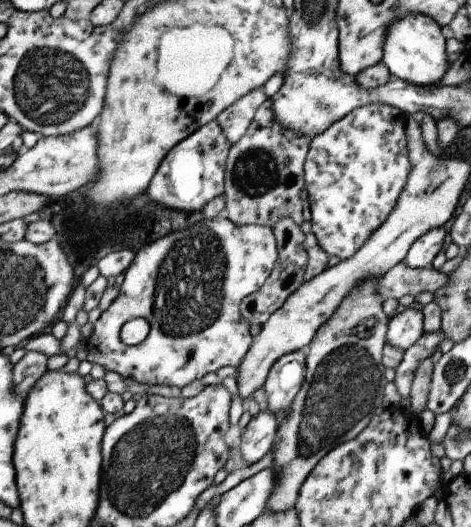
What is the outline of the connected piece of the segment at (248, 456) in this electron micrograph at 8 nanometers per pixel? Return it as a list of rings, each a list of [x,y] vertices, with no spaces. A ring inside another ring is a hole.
[[[261,406],[260,409],[257,415],[250,417],[240,435],[239,453],[247,466],[259,461],[272,449],[278,427],[275,417]]]

